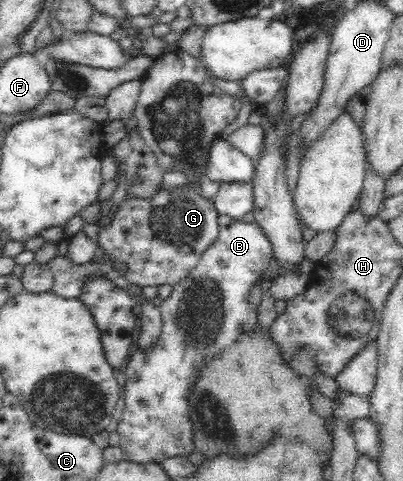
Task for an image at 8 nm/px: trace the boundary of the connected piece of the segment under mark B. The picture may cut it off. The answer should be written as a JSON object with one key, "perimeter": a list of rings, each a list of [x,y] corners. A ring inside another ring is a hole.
{"perimeter":[[[233,220],[227,225],[220,225],[217,240],[201,254],[190,274],[173,286],[172,293],[158,306],[162,315],[162,329],[157,343],[147,351],[137,350],[133,353],[123,369],[127,379],[124,388],[125,407],[115,429],[120,435],[120,448],[125,460],[146,464],[174,455],[187,456],[195,451],[187,395],[206,359],[226,348],[242,331],[248,332],[258,326],[256,308],[252,310],[249,307],[246,294],[262,280],[263,270],[269,267],[268,261],[273,255],[269,237],[255,220]],[[140,401],[144,401],[145,405],[141,406]]]}

